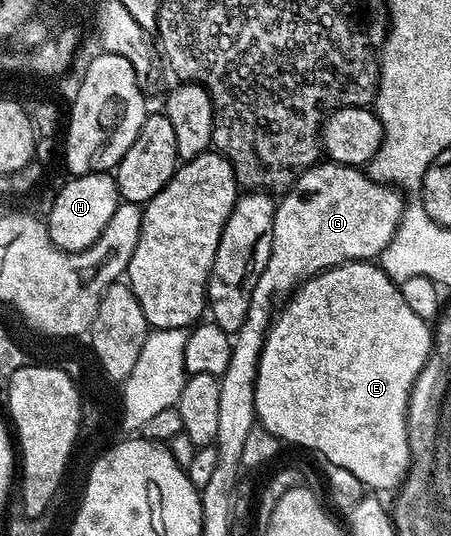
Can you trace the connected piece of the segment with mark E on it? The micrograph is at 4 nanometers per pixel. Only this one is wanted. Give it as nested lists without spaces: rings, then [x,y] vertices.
[[[355,261],[344,263],[341,267],[331,267],[320,275],[302,284],[294,292],[292,298],[277,312],[276,318],[266,333],[266,344],[260,357],[258,376],[256,377],[256,409],[257,422],[271,431],[277,439],[287,444],[295,443],[298,447],[307,447],[310,451],[319,451],[327,460],[329,466],[346,469],[361,481],[366,489],[375,492],[393,492],[406,477],[410,467],[410,450],[408,449],[408,433],[406,432],[406,410],[410,400],[410,390],[418,380],[419,373],[429,361],[432,354],[432,327],[429,322],[416,313],[404,302],[401,286],[395,280],[389,279],[381,266],[370,261]]]

